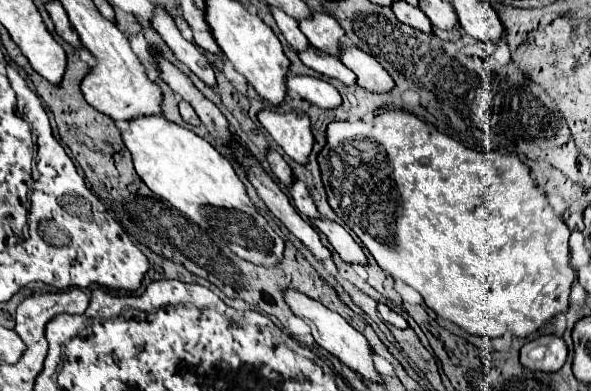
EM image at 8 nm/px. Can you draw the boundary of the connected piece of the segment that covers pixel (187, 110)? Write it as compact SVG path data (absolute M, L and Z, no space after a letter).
M181 100L181 102L179 102L179 110L181 110L181 116L183 116L183 120L185 120L187 124L191 124L191 126L199 126L199 124L201 124L199 116L195 114L195 110L193 110L193 106L191 106L189 102Z

